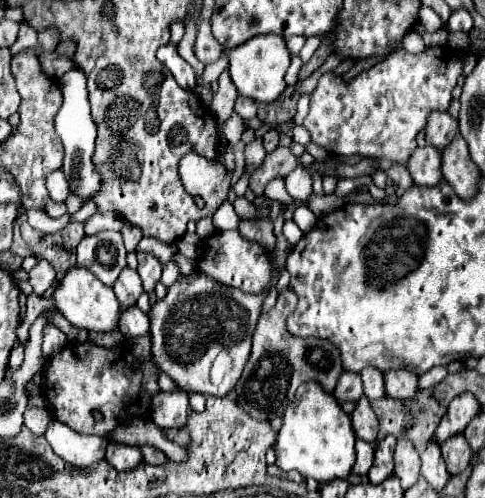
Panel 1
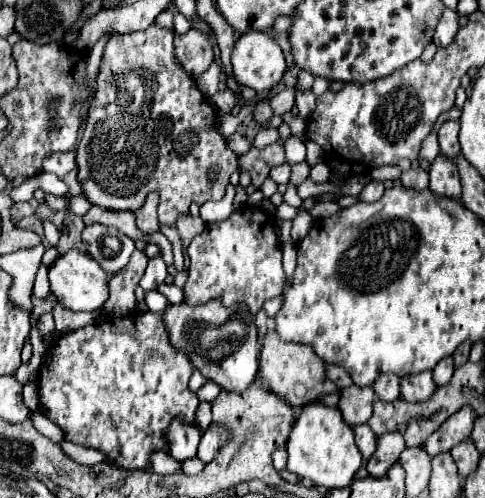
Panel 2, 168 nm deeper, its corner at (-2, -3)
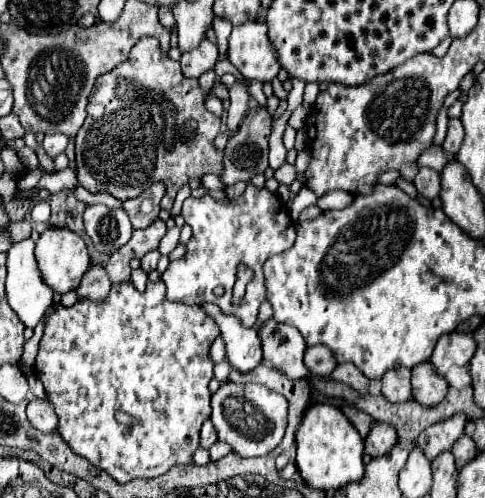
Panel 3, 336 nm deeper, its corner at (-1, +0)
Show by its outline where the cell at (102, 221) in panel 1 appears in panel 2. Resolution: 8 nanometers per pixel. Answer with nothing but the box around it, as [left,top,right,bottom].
[68,194,90,216]

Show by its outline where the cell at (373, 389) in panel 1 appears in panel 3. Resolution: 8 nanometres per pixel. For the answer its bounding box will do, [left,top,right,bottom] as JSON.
[381,367,411,403]

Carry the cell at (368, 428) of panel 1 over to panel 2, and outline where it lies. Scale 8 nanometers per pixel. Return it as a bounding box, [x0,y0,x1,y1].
[338,386,374,426]

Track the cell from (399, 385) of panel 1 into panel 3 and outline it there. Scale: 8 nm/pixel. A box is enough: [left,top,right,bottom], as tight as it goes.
[411,363,447,407]

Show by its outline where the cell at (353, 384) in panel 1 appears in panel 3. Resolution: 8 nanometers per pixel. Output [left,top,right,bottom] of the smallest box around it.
[305,347,337,377]

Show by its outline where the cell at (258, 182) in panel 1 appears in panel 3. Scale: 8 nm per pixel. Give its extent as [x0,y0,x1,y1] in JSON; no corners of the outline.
[223,107,273,185]

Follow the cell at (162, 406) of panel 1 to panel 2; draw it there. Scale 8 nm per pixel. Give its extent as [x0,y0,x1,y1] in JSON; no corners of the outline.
[168,420,202,460]

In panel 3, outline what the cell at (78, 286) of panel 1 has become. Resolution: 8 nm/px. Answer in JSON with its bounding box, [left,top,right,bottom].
[35,227,91,293]

